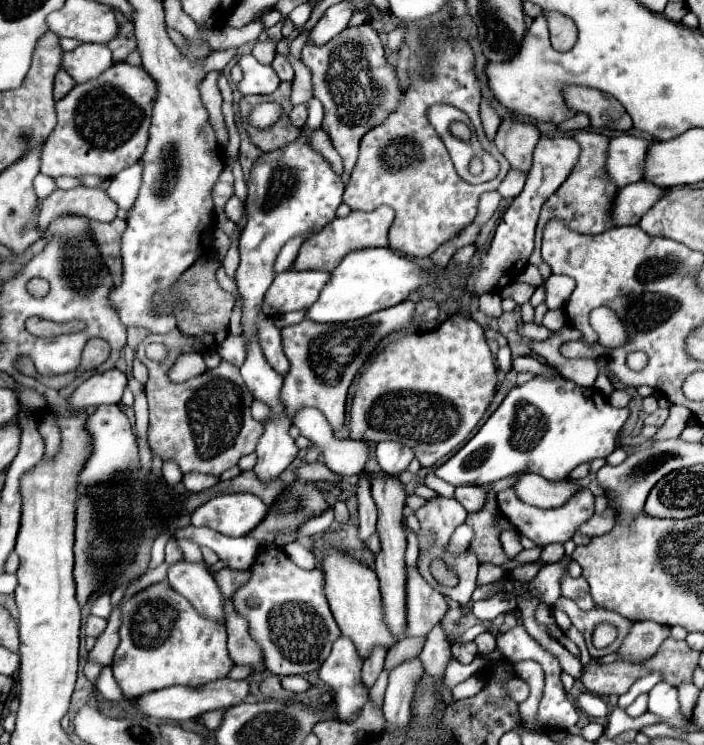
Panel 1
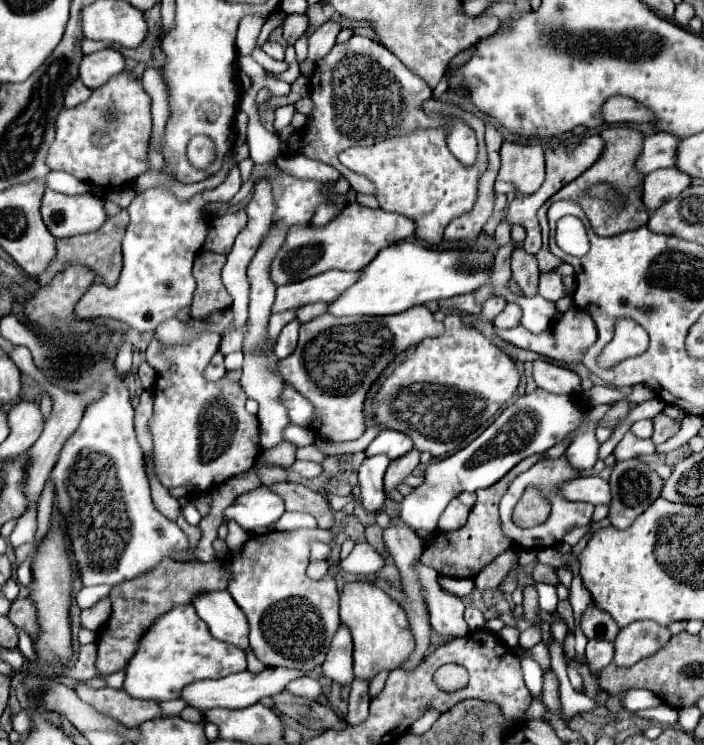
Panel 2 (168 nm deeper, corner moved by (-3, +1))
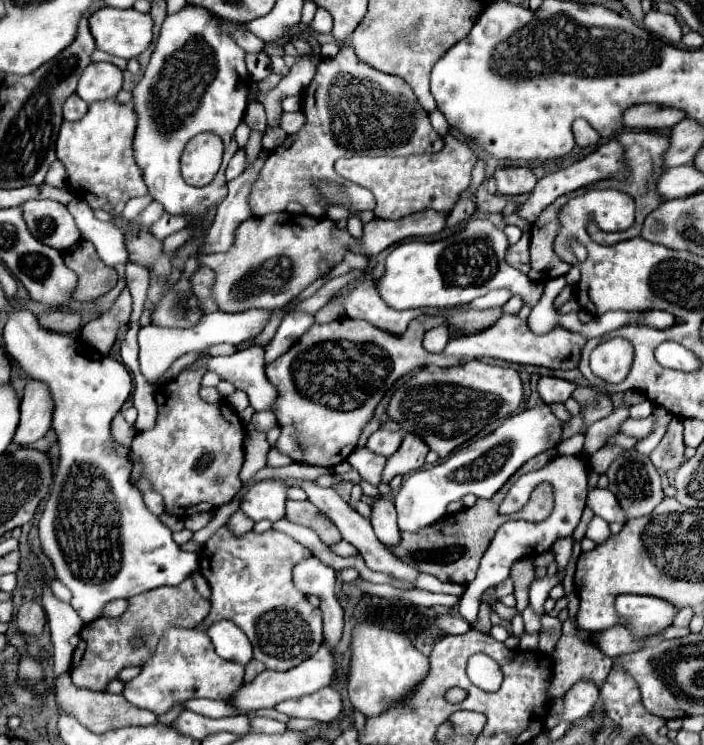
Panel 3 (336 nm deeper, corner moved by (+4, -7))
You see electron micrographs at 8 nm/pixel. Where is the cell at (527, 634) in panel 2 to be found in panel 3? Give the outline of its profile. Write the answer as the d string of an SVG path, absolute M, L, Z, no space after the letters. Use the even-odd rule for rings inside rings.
M527 606L521 616L523 616L523 622L525 622L527 634L537 634L541 630L541 618L531 610L531 606Z

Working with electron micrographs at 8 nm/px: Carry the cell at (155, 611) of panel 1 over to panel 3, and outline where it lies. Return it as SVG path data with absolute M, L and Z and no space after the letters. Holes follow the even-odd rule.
M171 626L161 636L153 656L143 664L141 674L125 684L123 696L139 708L165 714L175 704L189 698L227 700L227 694L231 694L239 684L243 684L243 666L219 658L203 628Z

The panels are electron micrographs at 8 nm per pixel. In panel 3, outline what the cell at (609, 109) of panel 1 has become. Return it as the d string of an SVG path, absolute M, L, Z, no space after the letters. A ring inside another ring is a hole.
M651 104L629 106L623 112L623 126L631 130L669 130L683 120L683 114L677 110L667 110Z

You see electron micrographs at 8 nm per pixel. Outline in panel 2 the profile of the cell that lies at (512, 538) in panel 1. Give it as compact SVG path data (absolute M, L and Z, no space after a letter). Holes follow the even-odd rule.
M534 584L536 590L540 592L540 608L546 610L548 614L556 610L558 604L558 596L556 596L556 586L550 584Z

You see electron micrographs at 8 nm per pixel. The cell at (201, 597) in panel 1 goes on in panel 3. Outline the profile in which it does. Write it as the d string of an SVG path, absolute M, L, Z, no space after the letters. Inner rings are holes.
M219 620L207 626L207 636L211 638L215 652L225 658L225 660L233 660L239 664L247 664L251 660L251 642L249 638L243 634L243 630L239 630L239 626L235 626L229 620Z

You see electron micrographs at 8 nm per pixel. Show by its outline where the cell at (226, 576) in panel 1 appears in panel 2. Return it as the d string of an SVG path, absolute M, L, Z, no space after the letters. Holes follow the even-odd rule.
M162 562L160 568L152 570L142 578L134 578L130 582L122 582L112 588L112 614L108 622L98 630L98 656L96 656L96 670L100 676L108 676L112 672L124 670L130 662L132 654L138 650L138 638L150 628L154 618L160 618L166 610L174 606L192 604L192 598L202 592L216 592L226 590L228 578L222 568L222 562Z

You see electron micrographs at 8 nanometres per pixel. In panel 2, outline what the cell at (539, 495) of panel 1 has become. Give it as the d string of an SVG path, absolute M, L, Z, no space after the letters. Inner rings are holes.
M582 476L560 486L562 496L572 502L590 502L594 506L610 502L610 484L600 476Z

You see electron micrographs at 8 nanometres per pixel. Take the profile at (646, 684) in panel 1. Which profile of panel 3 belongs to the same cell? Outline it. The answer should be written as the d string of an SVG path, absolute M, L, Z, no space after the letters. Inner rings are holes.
M551 576L551 578L543 578L543 580L535 580L533 584L531 584L531 590L529 590L529 598L531 598L531 608L539 614L539 616L543 616L545 614L545 610L543 610L543 602L547 600L547 596L549 596L549 590L557 584L559 580L557 580L557 576Z

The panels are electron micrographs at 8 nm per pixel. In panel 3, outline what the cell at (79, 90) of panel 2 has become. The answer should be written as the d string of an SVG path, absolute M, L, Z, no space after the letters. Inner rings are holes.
M71 94L63 104L63 116L65 120L79 120L87 112L87 108L89 104L85 100L81 100L77 94Z

